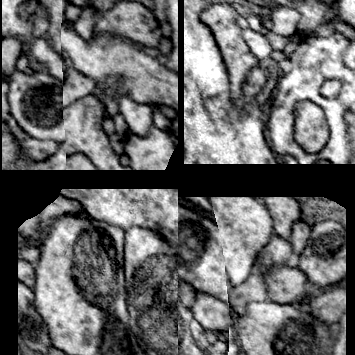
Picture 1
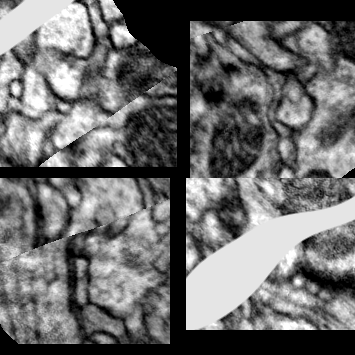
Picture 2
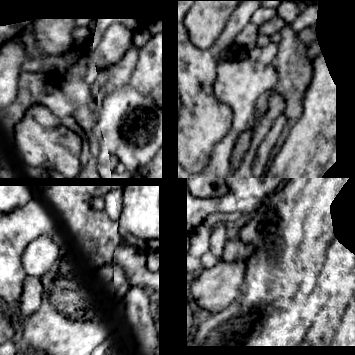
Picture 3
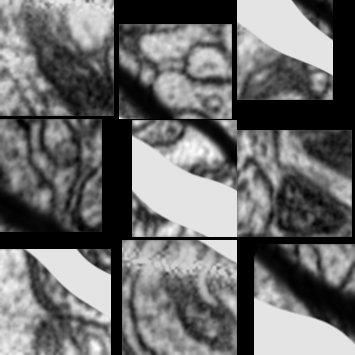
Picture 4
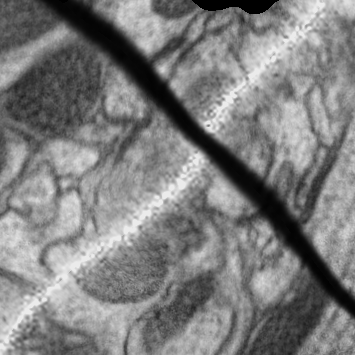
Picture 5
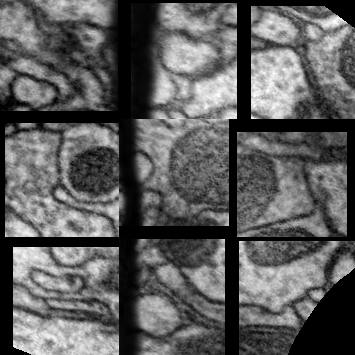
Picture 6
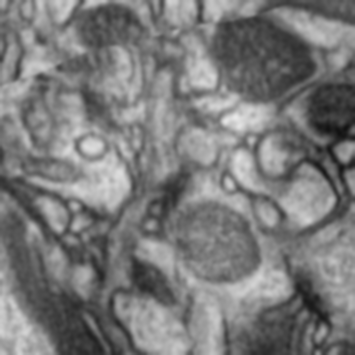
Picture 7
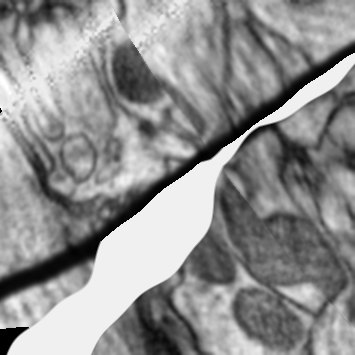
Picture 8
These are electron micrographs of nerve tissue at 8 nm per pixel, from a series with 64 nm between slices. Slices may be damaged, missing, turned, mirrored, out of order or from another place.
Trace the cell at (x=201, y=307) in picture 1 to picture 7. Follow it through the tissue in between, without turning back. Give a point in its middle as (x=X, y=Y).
(x=267, y=213)

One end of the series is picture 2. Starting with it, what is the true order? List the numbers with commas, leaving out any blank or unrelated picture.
2, 7, 5, 4, 3, 6, 8, 1

